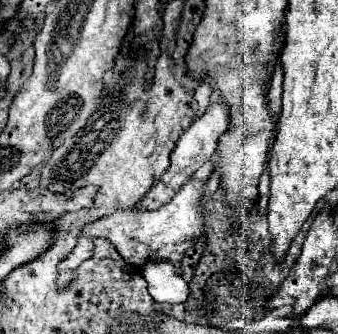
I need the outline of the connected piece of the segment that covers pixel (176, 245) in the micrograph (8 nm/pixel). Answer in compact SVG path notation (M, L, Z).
M189 181L185 183L177 195L163 205L157 211L119 211L111 217L105 217L101 221L89 223L83 227L81 237L77 239L75 249L69 253L69 257L65 257L59 263L59 277L57 277L57 287L67 289L71 285L71 281L75 279L75 269L91 259L93 255L93 239L107 239L117 251L119 255L137 267L143 267L145 263L153 263L153 261L167 261L171 265L175 265L175 271L181 275L181 259L183 253L197 241L197 237L203 233L203 205L199 203L199 199L205 195L205 181Z

